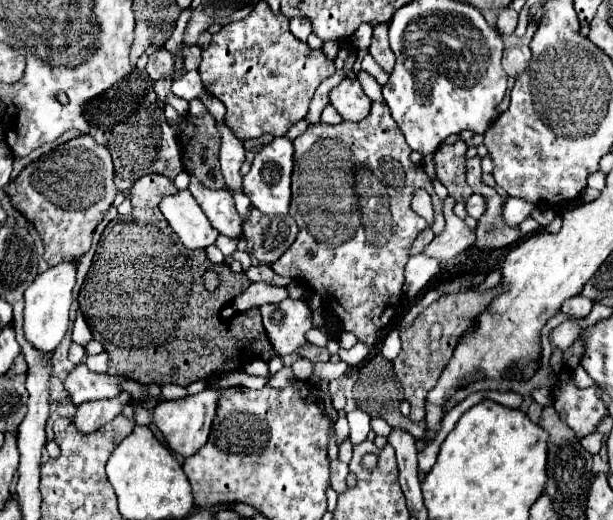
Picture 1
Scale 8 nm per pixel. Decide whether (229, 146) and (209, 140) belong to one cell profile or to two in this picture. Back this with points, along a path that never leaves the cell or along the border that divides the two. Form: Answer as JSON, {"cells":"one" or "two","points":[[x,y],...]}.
{"cells":"two","points":[[217,122],[216,128],[218,129],[220,135],[219,167],[221,167],[223,179],[225,180],[227,189]]}

